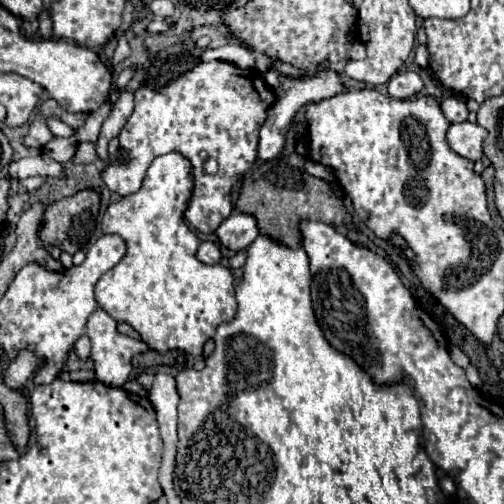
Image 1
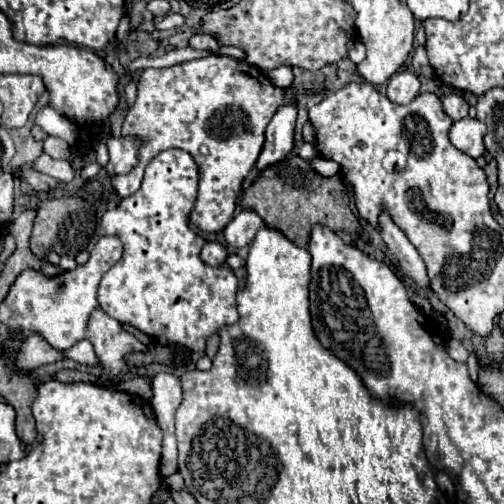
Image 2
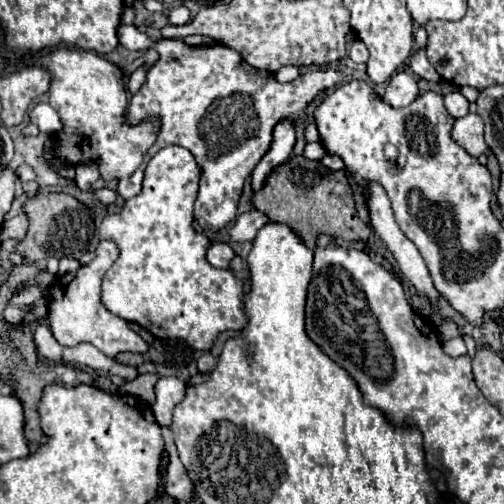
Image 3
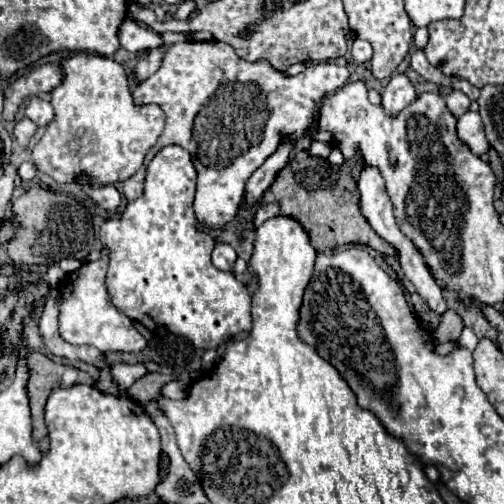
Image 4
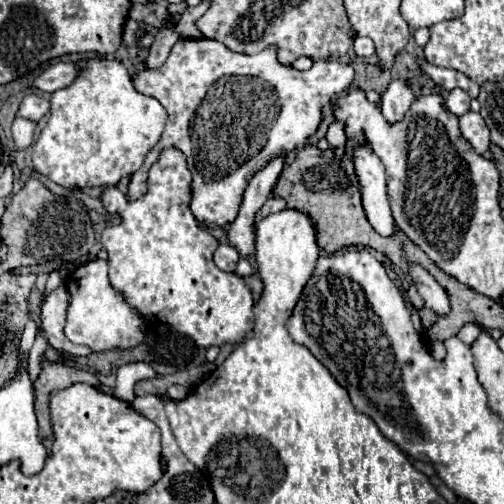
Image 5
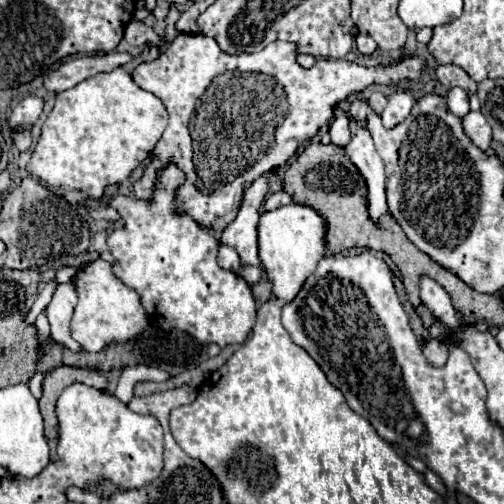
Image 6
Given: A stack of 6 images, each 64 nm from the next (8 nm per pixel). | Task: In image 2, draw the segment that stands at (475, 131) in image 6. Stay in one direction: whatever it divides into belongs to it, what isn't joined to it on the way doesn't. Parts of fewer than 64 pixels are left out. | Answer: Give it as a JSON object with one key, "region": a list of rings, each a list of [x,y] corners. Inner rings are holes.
{"region":[[[464,118],[452,124],[450,128],[450,142],[470,158],[480,158],[484,154],[482,138],[486,134],[486,124],[474,118]]]}

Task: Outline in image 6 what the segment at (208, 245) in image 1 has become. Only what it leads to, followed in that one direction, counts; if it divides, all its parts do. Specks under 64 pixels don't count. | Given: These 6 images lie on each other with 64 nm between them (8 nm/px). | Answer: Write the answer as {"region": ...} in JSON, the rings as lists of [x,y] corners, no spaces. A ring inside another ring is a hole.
{"region":[[[222,244],[222,246],[220,246],[220,252],[218,252],[218,264],[220,264],[220,268],[224,268],[224,270],[238,272],[238,268],[240,268],[240,256],[238,256],[238,252],[236,252],[234,248]]]}

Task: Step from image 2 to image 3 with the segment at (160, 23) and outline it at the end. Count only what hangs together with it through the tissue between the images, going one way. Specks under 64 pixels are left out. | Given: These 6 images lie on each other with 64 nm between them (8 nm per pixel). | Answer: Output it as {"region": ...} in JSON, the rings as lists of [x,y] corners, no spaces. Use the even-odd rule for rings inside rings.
{"region":[[[178,6],[168,14],[168,24],[170,26],[184,26],[188,20],[190,20],[190,12],[184,6]]]}

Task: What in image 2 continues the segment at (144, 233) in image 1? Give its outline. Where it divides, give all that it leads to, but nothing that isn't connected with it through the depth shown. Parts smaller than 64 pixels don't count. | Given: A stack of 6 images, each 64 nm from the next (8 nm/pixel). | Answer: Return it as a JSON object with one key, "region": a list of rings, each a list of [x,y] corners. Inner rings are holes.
{"region":[[[178,148],[164,150],[148,164],[140,190],[128,198],[122,198],[116,208],[110,208],[102,216],[102,234],[118,236],[124,244],[124,254],[102,276],[98,286],[98,302],[108,316],[138,328],[162,346],[180,344],[192,352],[204,354],[208,336],[216,334],[226,324],[236,324],[240,316],[236,310],[238,278],[230,268],[208,266],[200,260],[204,238],[188,226],[188,214],[196,200],[196,188],[198,166],[192,156]]]}

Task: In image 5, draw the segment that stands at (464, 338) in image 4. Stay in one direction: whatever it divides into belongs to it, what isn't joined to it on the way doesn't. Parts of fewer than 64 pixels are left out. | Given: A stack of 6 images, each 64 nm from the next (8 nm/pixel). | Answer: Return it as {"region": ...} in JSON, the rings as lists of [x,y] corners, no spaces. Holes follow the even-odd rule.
{"region":[[[475,324],[464,325],[458,333],[458,337],[466,344],[471,345],[480,334],[481,330],[479,326]]]}

